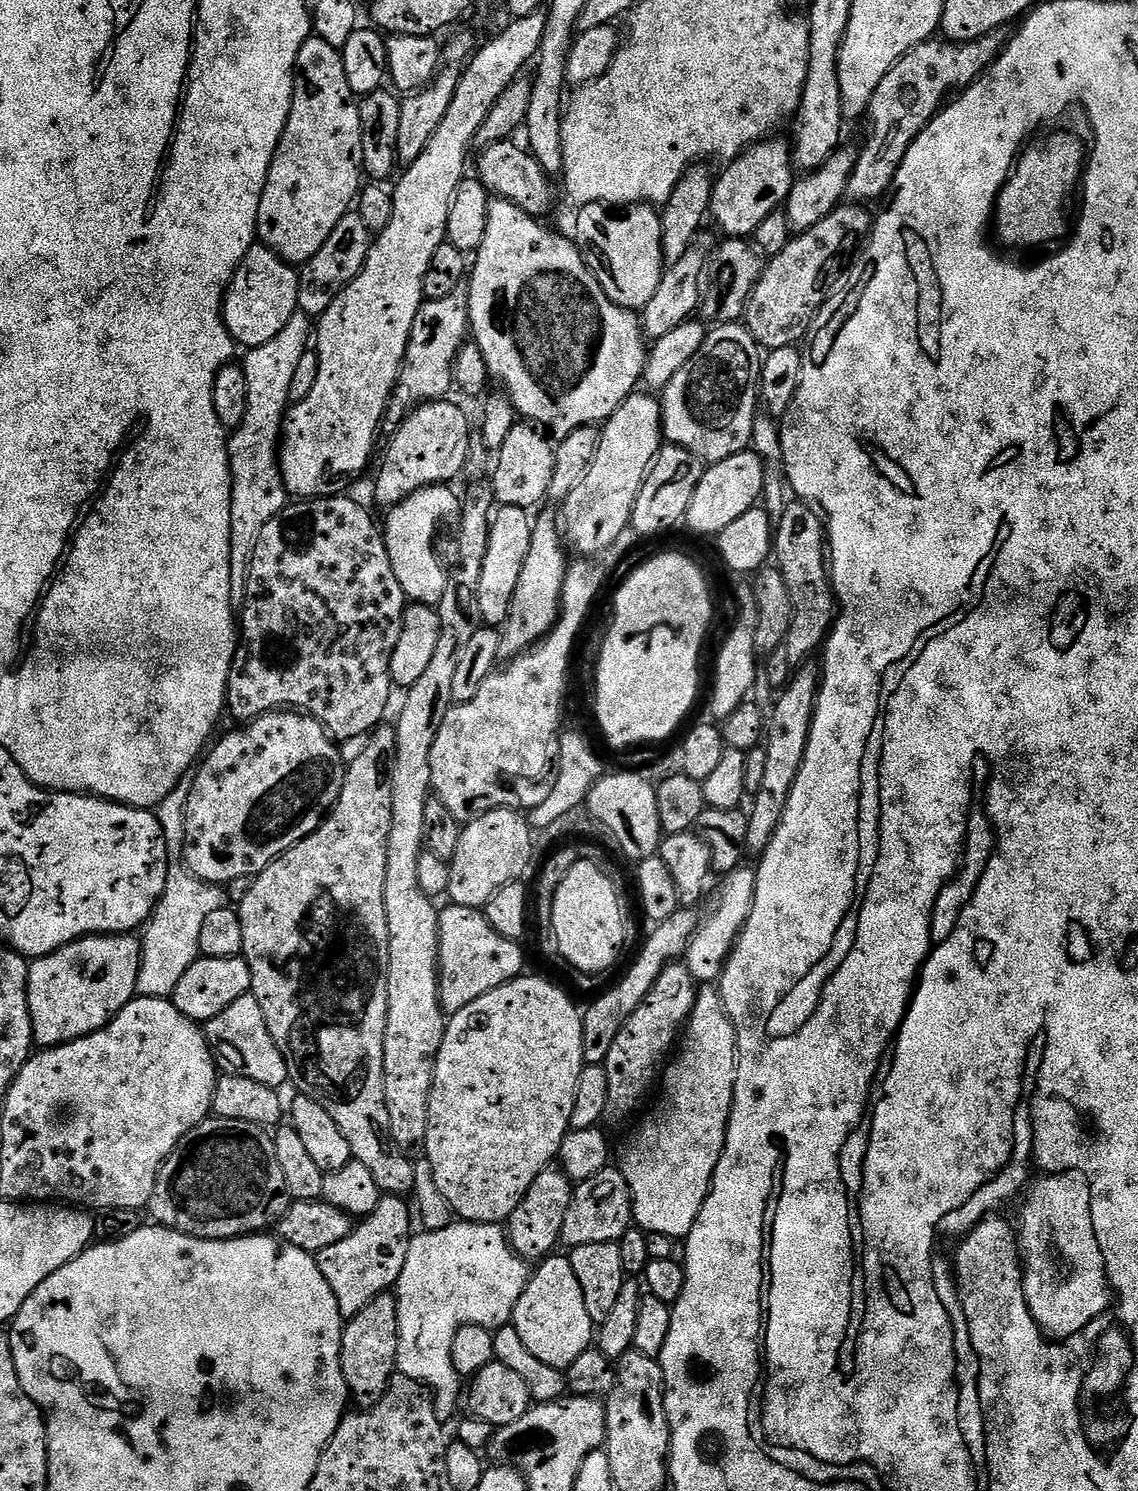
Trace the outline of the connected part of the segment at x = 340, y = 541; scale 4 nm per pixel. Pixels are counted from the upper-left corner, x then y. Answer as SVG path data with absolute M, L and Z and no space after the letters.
M341 494L339 496L321 496L315 500L306 500L303 498L297 499L295 502L289 503L287 508L284 508L277 516L270 518L270 522L266 522L266 526L262 526L262 534L258 534L258 542L252 551L252 561L248 564L248 581L244 587L244 598L242 607L238 612L238 628L242 633L242 648L248 653L237 655L236 660L232 663L230 670L230 678L228 679L228 702L226 705L227 711L232 712L232 716L236 722L247 722L256 719L256 717L266 714L267 712L275 712L277 710L299 710L309 716L313 716L317 722L324 725L328 735L335 738L337 741L356 740L359 736L367 737L373 730L381 727L384 716L384 711L388 708L388 699L394 693L394 685L392 683L392 675L390 674L390 662L394 650L398 646L398 638L402 634L402 618L404 617L404 609L406 607L406 597L402 586L398 586L398 578L394 578L394 566L390 566L390 554L386 550L386 542L384 541L384 534L378 520L375 520L362 505L356 500L351 500L348 494Z

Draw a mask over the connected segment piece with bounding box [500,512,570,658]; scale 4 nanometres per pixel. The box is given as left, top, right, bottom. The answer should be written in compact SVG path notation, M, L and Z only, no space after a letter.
M548 512L542 513L540 517L537 515L532 526L530 554L526 554L526 562L522 562L518 590L514 590L514 598L510 602L508 616L500 632L501 657L515 658L521 652L527 652L554 627L556 619L560 616L560 595L569 563L570 556L566 551L557 517L555 520Z

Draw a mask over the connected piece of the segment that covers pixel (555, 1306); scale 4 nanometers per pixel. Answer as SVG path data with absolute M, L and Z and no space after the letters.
M553 1254L531 1273L528 1285L518 1298L518 1306L512 1315L511 1327L518 1330L526 1350L534 1354L546 1366L566 1370L586 1349L594 1344L594 1325L586 1314L586 1302L582 1298L582 1286L574 1275L574 1266L567 1255Z

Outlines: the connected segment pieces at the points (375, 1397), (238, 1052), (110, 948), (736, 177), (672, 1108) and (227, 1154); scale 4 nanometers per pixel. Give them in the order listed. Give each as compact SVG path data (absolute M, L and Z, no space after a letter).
M385 1294L374 1298L357 1316L351 1317L344 1325L342 1334L342 1374L351 1399L361 1409L373 1408L388 1389L396 1372L398 1354L398 1306L395 1295Z
M249 994L238 998L238 1002L230 1002L222 1014L203 1025L202 1031L214 1053L216 1067L223 1075L251 1078L277 1090L289 1083L286 1058L282 1058L282 1050L278 1050L274 1038L270 1038L270 1030L266 1030L266 1018L262 1015L262 1006L258 1006L258 998Z
M132 934L85 936L28 965L32 1038L41 1049L80 1040L105 1028L137 995L140 940Z
M769 138L758 144L753 144L742 155L731 161L725 167L728 169L721 176L719 173L715 177L712 185L710 220L725 232L723 233L725 237L750 238L762 226L762 222L766 222L766 218L770 218L770 214L781 211L787 205L788 195L798 176L796 172L792 173L792 170L794 171L793 149L790 147L789 141L776 139Z
M716 986L701 987L696 993L696 1005L692 1011L692 1017L688 1019L686 1031L682 1036L682 1043L662 1073L662 1088L664 1084L664 1093L661 1094L660 1101L657 1102L656 1109L653 1110L652 1116L646 1117L645 1120L641 1122L640 1129L633 1134L632 1141L624 1148L624 1157L618 1161L618 1167L620 1171L623 1172L626 1182L630 1186L630 1194L632 1195L632 1219L635 1227L643 1229L646 1233L666 1234L673 1238L687 1238L690 1234L690 1230L694 1226L694 1222L698 1218L698 1214L702 1210L702 1206L708 1197L708 1191L710 1190L712 1179L714 1178L714 1170L718 1166L718 1158L722 1154L724 1143L726 1142L728 1123L730 1122L732 1103L734 1102L734 1090L736 1089L737 1059L736 1031L724 1009L724 1003L720 997L720 989Z
M209 1118L193 1128L175 1152L164 1161L156 1175L154 1194L146 1209L155 1223L162 1228L173 1228L188 1236L201 1236L204 1240L231 1240L238 1236L260 1234L275 1225L292 1207L294 1201L286 1186L278 1154L274 1154L273 1133L250 1122L234 1122Z

